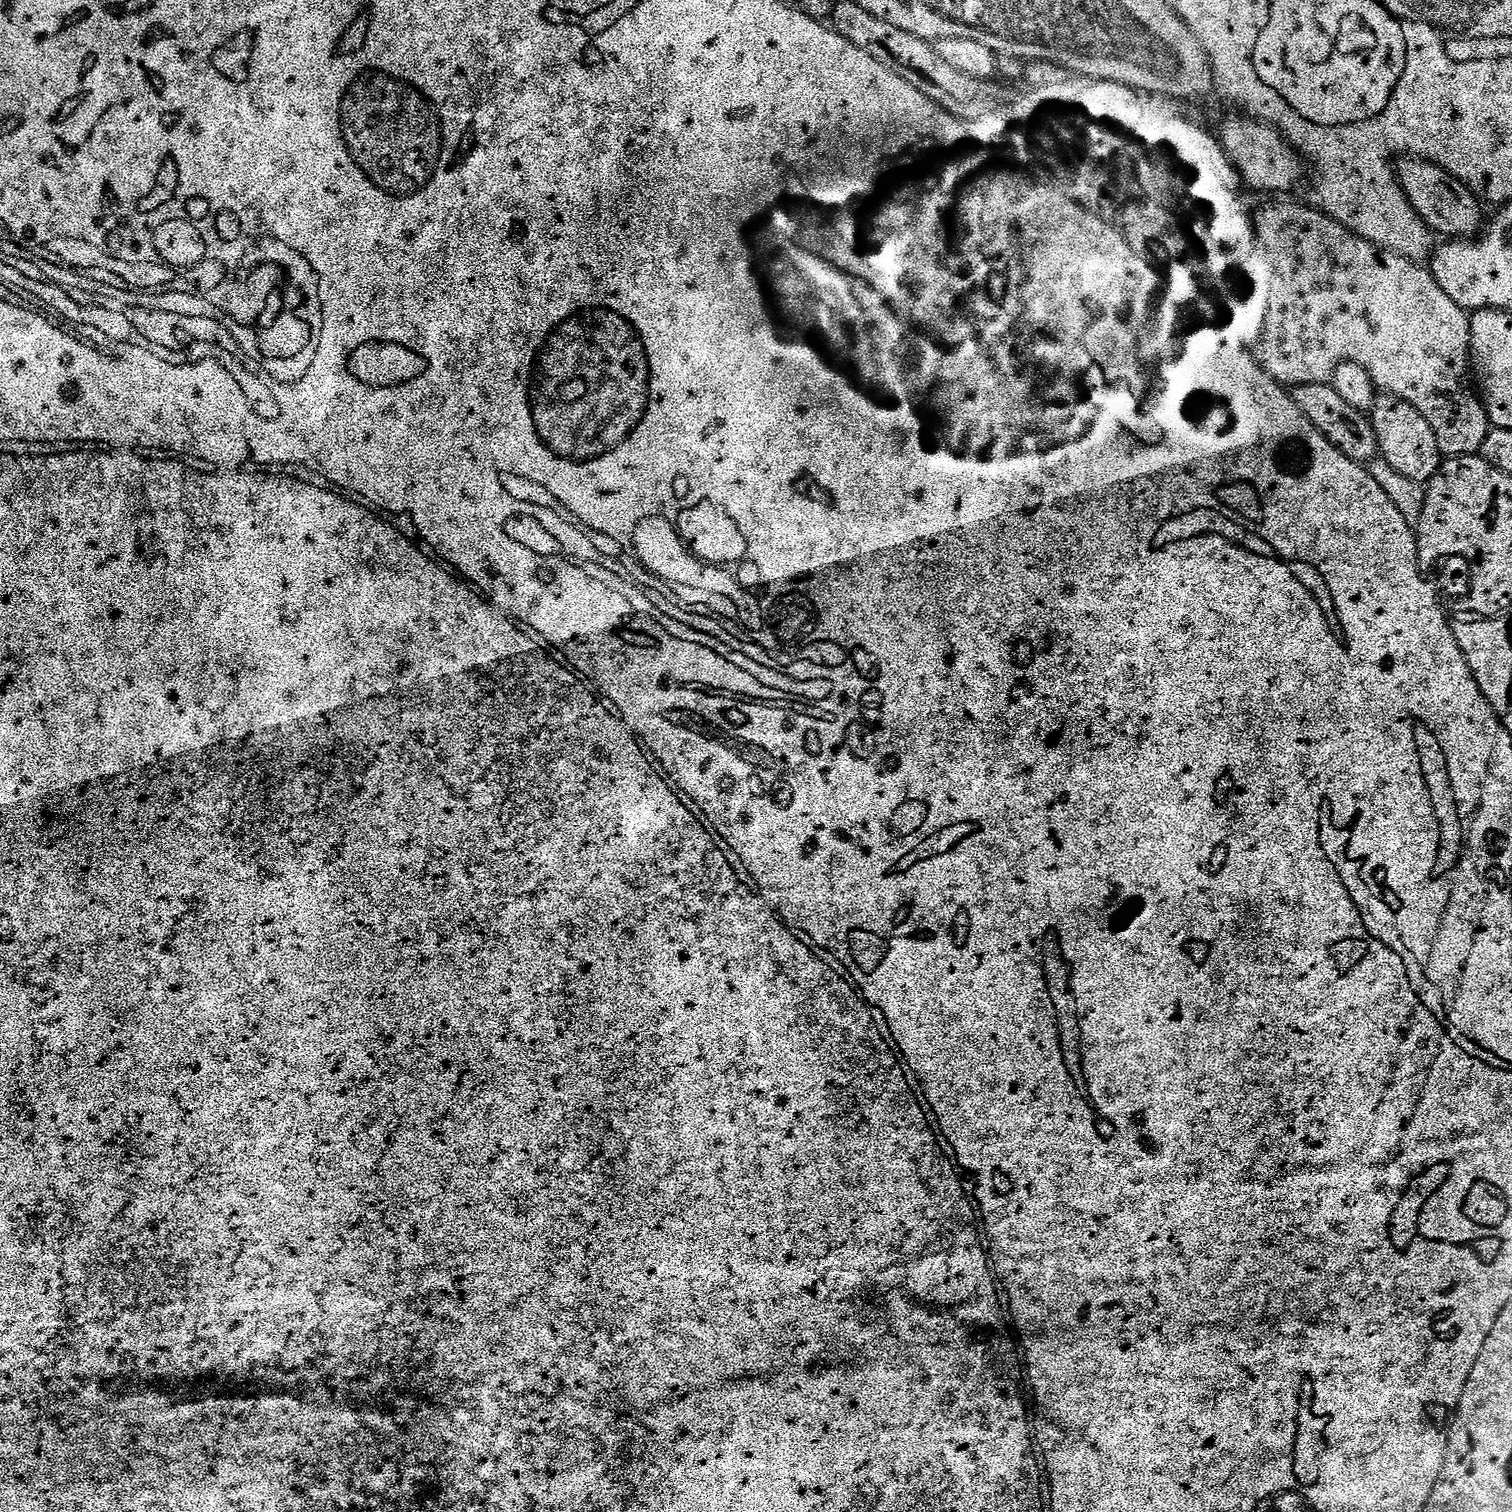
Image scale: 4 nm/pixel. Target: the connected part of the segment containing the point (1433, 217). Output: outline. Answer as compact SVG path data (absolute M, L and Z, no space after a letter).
M1400 158L1394 164L1394 176L1399 188L1404 192L1410 206L1419 214L1433 233L1441 232L1444 238L1467 235L1476 224L1481 201L1463 184L1456 180L1445 168L1419 158Z

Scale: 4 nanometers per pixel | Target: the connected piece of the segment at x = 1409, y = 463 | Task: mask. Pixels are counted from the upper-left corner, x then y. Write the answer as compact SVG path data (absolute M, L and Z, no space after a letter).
M1387 394L1377 395L1370 409L1370 423L1376 435L1376 447L1379 459L1387 462L1398 474L1419 481L1420 476L1427 477L1436 471L1442 463L1440 448L1436 444L1436 435L1431 426L1404 400Z

